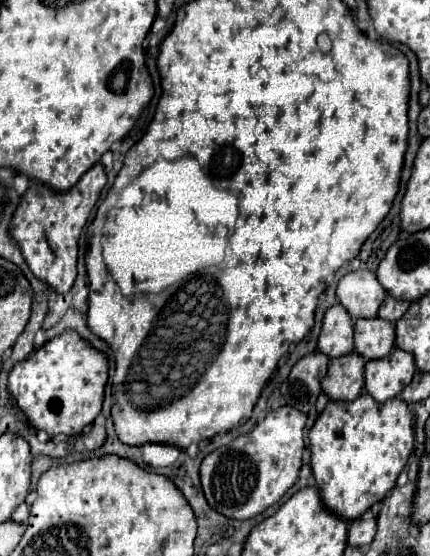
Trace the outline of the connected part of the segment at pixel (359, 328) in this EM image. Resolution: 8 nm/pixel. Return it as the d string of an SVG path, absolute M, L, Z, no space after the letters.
M358 319L354 325L354 349L368 359L382 359L394 349L396 331L386 319Z

